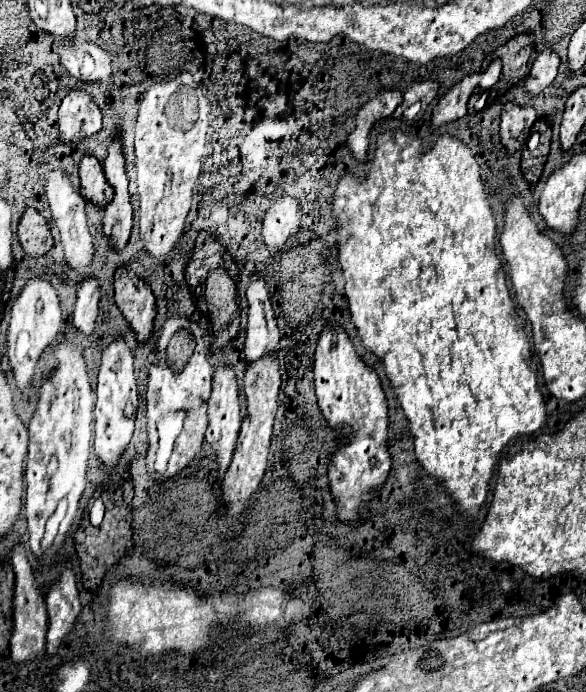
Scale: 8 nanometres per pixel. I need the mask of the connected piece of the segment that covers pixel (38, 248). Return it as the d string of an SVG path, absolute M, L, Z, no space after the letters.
M28 208L24 212L18 224L18 242L30 258L40 258L54 246L50 226L46 224L38 210Z

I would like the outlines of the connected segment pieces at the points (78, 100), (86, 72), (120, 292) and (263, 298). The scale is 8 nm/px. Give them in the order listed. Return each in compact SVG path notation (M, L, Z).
M70 92L60 106L58 112L58 136L64 144L76 144L78 140L86 140L96 136L102 130L102 114L92 98L82 92Z
M60 44L58 48L60 52L60 60L62 66L78 78L78 82L98 82L100 86L104 86L104 90L112 90L114 82L112 82L112 64L108 54L90 44Z
M118 270L114 280L116 306L120 308L124 320L130 324L138 344L146 344L152 336L152 324L156 318L156 302L146 286L130 270Z
M252 274L250 286L246 292L250 310L248 310L248 330L246 330L246 364L252 364L268 354L280 350L280 332L272 312L272 304L266 292L266 284L258 274Z

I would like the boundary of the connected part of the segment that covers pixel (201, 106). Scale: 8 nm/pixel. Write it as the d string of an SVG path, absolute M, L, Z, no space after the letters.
M188 72L178 74L172 82L158 82L152 84L150 90L144 94L140 102L138 122L136 122L136 172L138 172L138 224L140 224L140 238L144 242L144 250L154 256L160 264L174 254L174 246L184 234L184 222L190 212L192 190L200 176L204 144L206 144L206 130L208 130L208 112L210 104L202 94L200 86L192 80Z

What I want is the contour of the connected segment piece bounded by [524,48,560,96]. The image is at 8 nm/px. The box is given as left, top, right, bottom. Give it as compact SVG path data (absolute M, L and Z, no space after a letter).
M544 50L536 62L532 64L532 70L524 82L524 90L530 96L538 96L544 92L544 88L548 88L552 84L552 80L558 74L558 66L560 66L560 58L552 52L552 50Z

